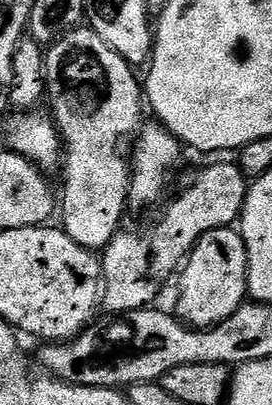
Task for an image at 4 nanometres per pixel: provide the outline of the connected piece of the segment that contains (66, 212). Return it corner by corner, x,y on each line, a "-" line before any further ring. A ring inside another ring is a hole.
82,26
69,32
44,53
47,104
53,107
52,119
63,145
63,169
65,168
65,193
59,196
60,227
79,246
103,250
122,231
121,219
129,204
129,181
131,179
131,141
143,127
143,84
135,73
134,65
124,58
95,30

